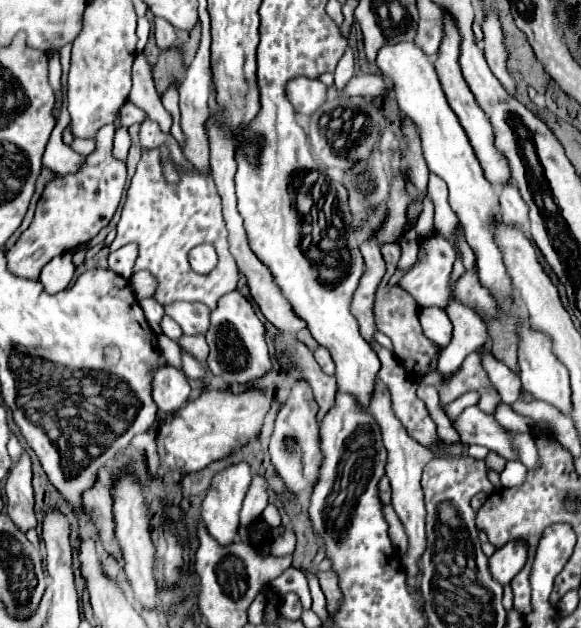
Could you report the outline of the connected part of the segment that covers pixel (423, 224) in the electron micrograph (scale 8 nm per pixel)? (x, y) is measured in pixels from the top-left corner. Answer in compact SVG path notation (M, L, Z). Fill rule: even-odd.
M423 200L423 211L418 217L416 226L414 228L417 235L420 237L428 236L433 230L433 217L434 217L433 204L430 205L430 207L432 207L432 213L426 213L426 211L424 211L424 200Z

